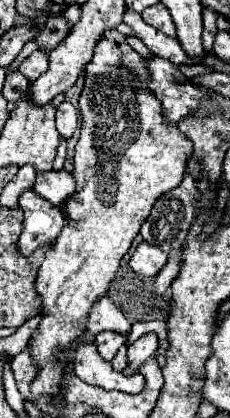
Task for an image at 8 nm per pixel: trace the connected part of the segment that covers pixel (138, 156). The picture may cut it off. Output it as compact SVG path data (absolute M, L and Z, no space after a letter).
M106 29L96 43L90 63L84 69L84 89L80 95L82 129L74 151L74 177L78 183L76 189L80 191L72 193L64 203L66 225L56 243L46 251L36 279L36 291L42 297L44 317L28 347L32 359L36 359L40 365L40 375L36 377L36 383L32 383L32 395L60 395L60 379L66 361L56 357L56 349L64 347L70 351L80 341L92 303L106 295L122 257L128 253L144 219L148 219L156 199L162 193L178 187L186 173L186 161L192 153L192 143L176 125L164 121L162 103L146 87L148 77L150 71L146 61L126 43L126 35L116 29Z

